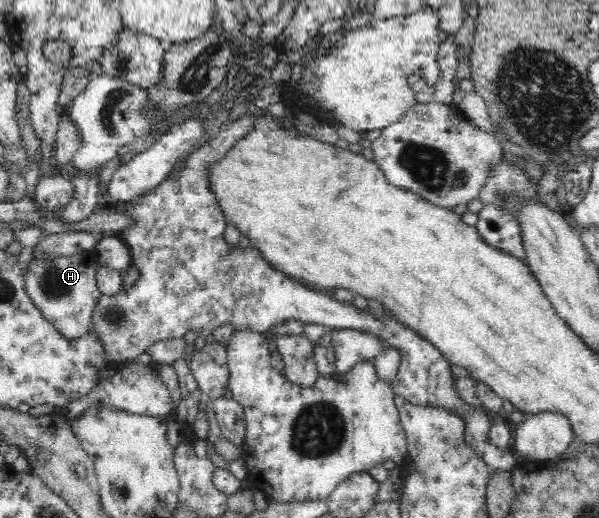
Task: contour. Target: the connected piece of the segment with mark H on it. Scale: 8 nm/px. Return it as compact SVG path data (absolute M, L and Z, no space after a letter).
M95 247L79 254L57 258L38 258L34 252L31 262L23 268L27 296L42 312L44 319L70 340L85 336L93 328L93 312L101 298L96 284L101 266L97 256L98 251Z

